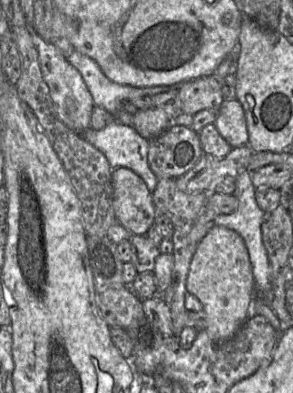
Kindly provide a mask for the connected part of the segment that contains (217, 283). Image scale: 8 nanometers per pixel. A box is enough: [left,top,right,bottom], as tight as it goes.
[186,225,255,342]

